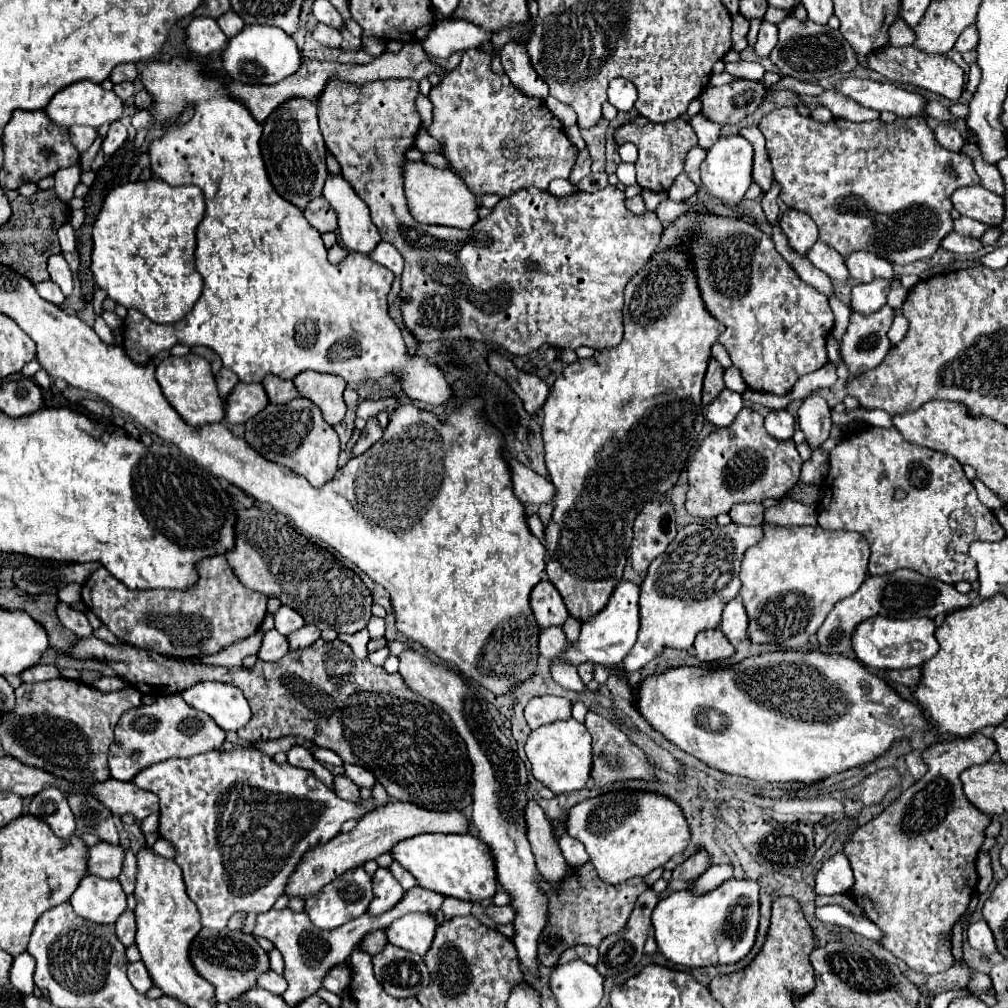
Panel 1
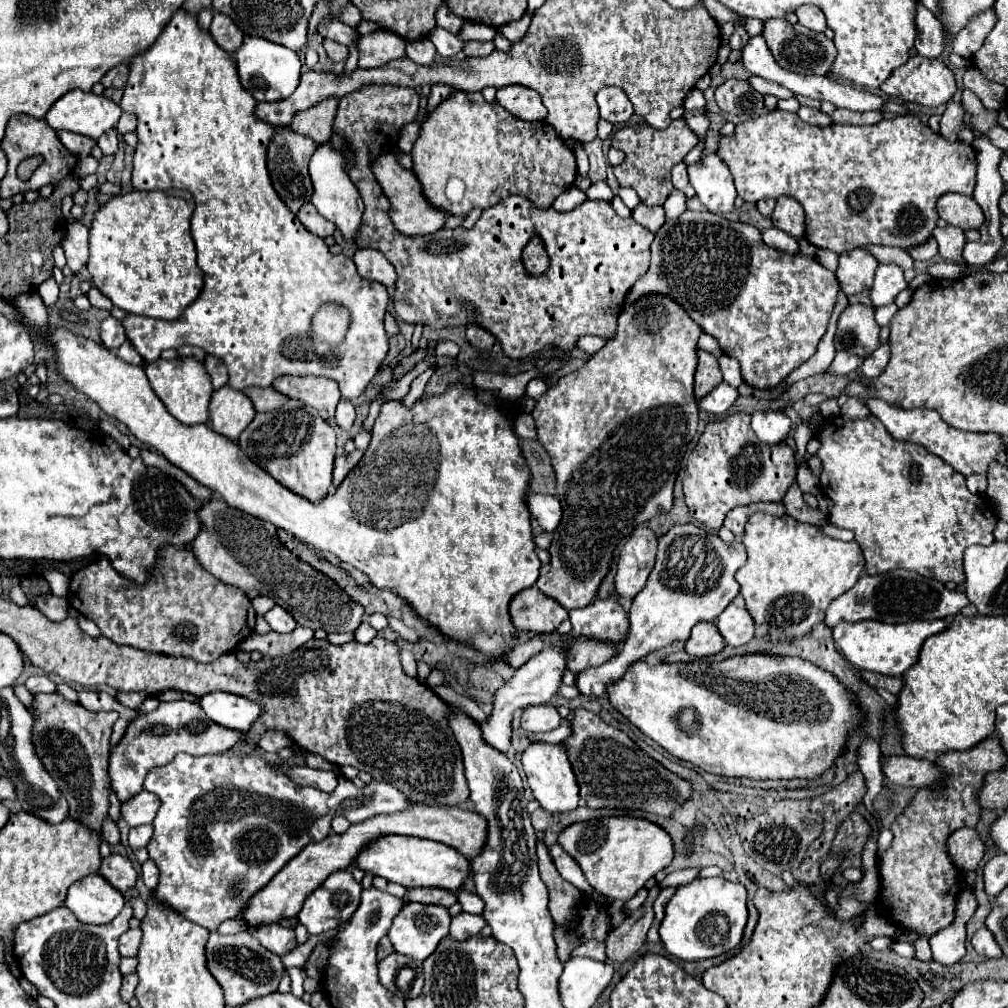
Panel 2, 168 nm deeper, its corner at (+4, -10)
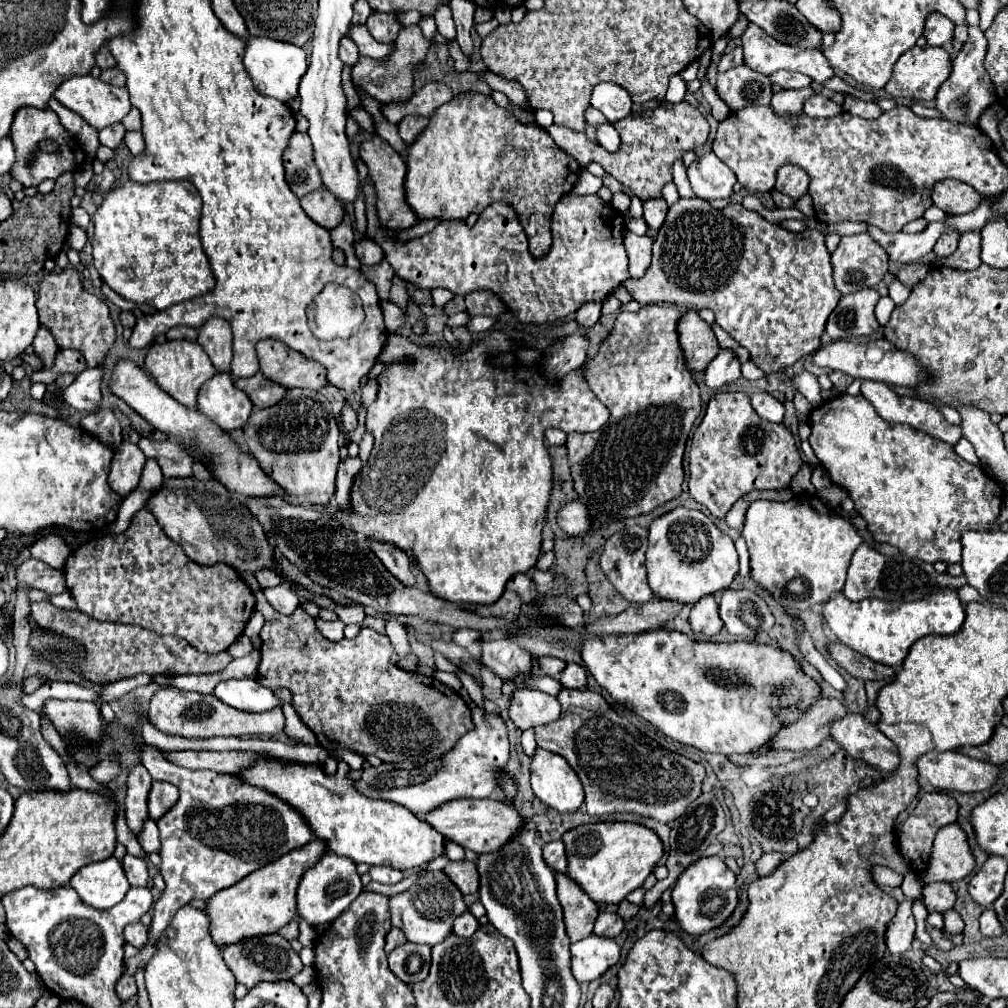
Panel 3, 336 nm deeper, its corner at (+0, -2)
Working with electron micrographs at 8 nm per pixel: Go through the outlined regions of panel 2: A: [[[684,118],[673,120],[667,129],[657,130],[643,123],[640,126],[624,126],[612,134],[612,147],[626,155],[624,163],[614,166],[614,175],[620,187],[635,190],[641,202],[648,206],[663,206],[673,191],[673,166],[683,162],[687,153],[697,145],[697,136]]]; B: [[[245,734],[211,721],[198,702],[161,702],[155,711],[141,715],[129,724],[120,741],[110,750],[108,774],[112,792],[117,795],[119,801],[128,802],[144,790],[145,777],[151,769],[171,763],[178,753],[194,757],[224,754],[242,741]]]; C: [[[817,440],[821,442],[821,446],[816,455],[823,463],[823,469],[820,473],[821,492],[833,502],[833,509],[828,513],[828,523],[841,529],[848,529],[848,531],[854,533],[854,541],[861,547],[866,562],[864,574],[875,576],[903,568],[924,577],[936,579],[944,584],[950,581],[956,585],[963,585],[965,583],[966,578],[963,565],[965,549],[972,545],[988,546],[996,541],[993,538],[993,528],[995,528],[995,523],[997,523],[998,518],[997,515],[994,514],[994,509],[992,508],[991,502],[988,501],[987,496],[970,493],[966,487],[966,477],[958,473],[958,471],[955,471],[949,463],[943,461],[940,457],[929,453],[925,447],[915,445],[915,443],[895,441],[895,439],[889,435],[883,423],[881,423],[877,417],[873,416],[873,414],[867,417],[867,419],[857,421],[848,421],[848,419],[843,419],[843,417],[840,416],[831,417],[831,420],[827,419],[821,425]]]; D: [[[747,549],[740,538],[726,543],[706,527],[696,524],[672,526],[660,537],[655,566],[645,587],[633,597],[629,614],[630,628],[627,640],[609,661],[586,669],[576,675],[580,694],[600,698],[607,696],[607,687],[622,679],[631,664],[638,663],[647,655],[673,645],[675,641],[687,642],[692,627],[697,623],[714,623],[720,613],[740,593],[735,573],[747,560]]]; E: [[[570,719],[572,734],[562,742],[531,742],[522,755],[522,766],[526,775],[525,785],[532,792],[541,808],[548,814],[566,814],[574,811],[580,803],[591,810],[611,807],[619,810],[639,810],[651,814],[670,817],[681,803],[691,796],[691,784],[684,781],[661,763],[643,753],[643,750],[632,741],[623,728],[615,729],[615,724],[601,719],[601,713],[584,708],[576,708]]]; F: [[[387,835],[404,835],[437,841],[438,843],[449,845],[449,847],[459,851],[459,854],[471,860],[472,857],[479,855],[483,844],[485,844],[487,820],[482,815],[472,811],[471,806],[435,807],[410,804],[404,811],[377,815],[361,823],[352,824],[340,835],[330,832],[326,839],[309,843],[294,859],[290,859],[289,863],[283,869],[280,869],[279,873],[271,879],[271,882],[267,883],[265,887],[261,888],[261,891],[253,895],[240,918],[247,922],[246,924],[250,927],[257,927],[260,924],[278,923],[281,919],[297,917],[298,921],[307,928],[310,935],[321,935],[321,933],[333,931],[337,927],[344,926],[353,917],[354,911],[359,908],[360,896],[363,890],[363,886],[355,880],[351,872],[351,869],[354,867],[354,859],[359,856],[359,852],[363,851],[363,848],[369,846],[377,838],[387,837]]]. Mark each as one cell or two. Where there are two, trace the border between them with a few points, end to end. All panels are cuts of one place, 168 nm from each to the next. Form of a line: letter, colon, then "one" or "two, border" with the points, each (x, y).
A: one
B: one
C: one
D: one
E: two, border (561, 742), (567, 749), (567, 758), (578, 784), (581, 802)
F: two, border (350, 870), (332, 873), (305, 898), (303, 906), (296, 916)

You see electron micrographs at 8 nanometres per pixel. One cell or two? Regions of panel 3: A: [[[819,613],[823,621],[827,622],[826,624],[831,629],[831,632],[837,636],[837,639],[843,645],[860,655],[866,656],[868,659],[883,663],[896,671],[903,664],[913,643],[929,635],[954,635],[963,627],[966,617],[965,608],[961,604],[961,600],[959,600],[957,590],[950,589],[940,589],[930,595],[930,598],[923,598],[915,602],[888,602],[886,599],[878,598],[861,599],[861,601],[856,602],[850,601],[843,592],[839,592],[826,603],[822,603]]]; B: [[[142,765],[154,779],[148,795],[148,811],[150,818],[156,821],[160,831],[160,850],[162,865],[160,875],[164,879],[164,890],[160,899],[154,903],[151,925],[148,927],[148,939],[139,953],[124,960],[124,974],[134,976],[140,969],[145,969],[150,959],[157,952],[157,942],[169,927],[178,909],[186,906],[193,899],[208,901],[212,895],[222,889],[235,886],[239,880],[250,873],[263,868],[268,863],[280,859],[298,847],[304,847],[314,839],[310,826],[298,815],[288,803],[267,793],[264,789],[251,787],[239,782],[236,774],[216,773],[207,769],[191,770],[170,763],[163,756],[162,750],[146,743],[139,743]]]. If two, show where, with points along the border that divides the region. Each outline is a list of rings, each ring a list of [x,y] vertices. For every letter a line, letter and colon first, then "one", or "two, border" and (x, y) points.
A: one
B: two, border (154, 780), (171, 782), (178, 789), (178, 799), (156, 821)

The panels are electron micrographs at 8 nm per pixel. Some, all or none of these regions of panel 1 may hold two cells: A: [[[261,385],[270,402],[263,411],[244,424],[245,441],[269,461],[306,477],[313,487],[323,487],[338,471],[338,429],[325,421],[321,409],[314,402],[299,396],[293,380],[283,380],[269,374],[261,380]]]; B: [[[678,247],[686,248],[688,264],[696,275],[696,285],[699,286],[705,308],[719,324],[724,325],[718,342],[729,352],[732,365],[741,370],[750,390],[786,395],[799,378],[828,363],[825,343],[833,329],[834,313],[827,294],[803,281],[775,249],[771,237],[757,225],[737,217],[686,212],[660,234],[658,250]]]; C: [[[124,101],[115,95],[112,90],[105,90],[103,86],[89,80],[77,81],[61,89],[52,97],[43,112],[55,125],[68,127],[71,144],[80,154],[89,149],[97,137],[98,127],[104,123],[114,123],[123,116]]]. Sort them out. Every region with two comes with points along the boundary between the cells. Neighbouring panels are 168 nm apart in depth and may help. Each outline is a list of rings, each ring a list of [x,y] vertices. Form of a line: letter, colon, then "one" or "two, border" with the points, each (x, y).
A: two, border (299, 396), (283, 403), (270, 402)
B: one
C: two, border (68, 128), (71, 125), (78, 124), (90, 125), (96, 129)

